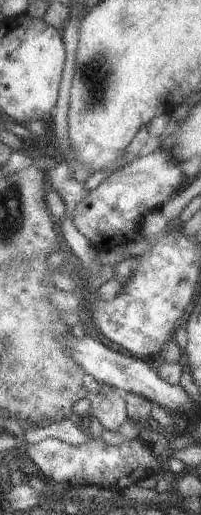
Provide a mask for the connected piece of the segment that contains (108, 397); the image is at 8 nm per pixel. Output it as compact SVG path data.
M107 388L103 392L88 393L90 401L89 415L95 417L104 430L117 431L126 416L123 393L116 388Z

